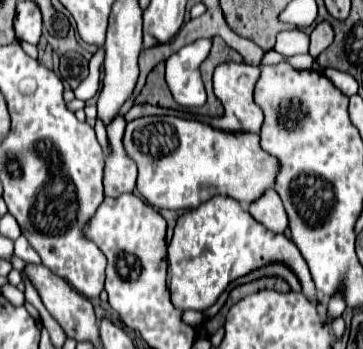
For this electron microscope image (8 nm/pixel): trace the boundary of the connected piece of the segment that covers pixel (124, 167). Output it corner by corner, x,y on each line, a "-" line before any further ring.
124,115
114,117
114,121
108,125
110,153
106,155
106,167
104,167
106,197
120,197
124,193
132,193
136,187
136,165
126,157
122,147
124,127
126,127

